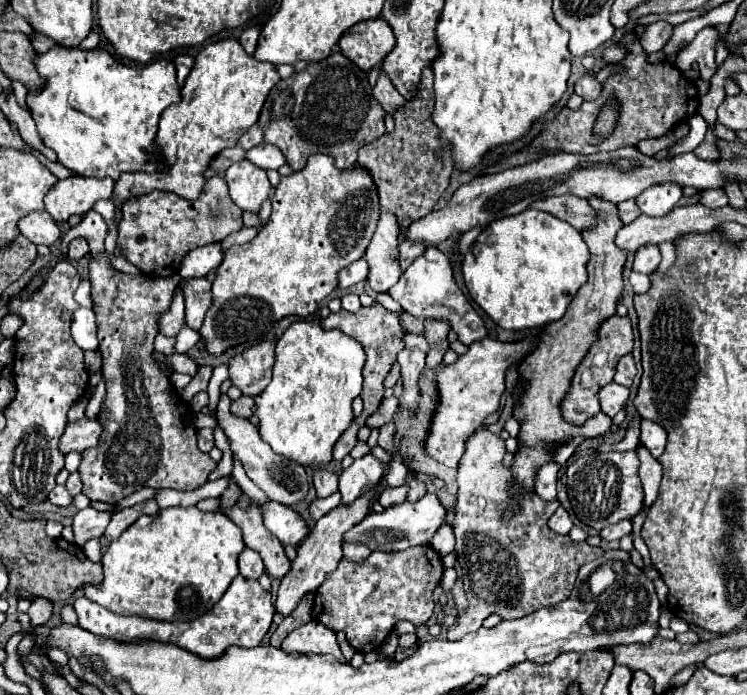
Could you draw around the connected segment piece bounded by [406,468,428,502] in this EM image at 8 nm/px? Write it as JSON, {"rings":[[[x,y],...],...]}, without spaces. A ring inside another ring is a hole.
{"rings":[[[408,468],[408,474],[406,474],[406,486],[410,488],[408,490],[408,502],[416,502],[416,500],[420,500],[428,490],[426,490],[426,482],[420,482],[416,476],[414,476],[414,472],[412,472],[412,468]]]}

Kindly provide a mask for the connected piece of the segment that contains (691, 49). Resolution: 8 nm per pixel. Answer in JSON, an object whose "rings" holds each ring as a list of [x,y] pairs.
{"rings":[[[702,28],[694,42],[690,42],[682,52],[676,56],[675,66],[681,71],[686,72],[691,69],[691,65],[698,63],[700,78],[710,82],[712,76],[716,74],[716,62],[714,62],[714,44],[718,40],[716,28]]]}

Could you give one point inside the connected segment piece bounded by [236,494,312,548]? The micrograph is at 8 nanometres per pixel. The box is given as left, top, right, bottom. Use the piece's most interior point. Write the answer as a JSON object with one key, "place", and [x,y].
{"place":[289,527]}

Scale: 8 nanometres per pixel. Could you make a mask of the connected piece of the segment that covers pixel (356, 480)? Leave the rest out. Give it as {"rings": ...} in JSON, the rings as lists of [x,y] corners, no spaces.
{"rings":[[[366,454],[366,456],[354,460],[354,464],[350,468],[342,470],[342,474],[340,474],[338,490],[342,492],[342,502],[350,504],[358,496],[368,492],[374,484],[378,484],[382,472],[384,470],[382,470],[378,458],[374,458],[372,454]]]}

